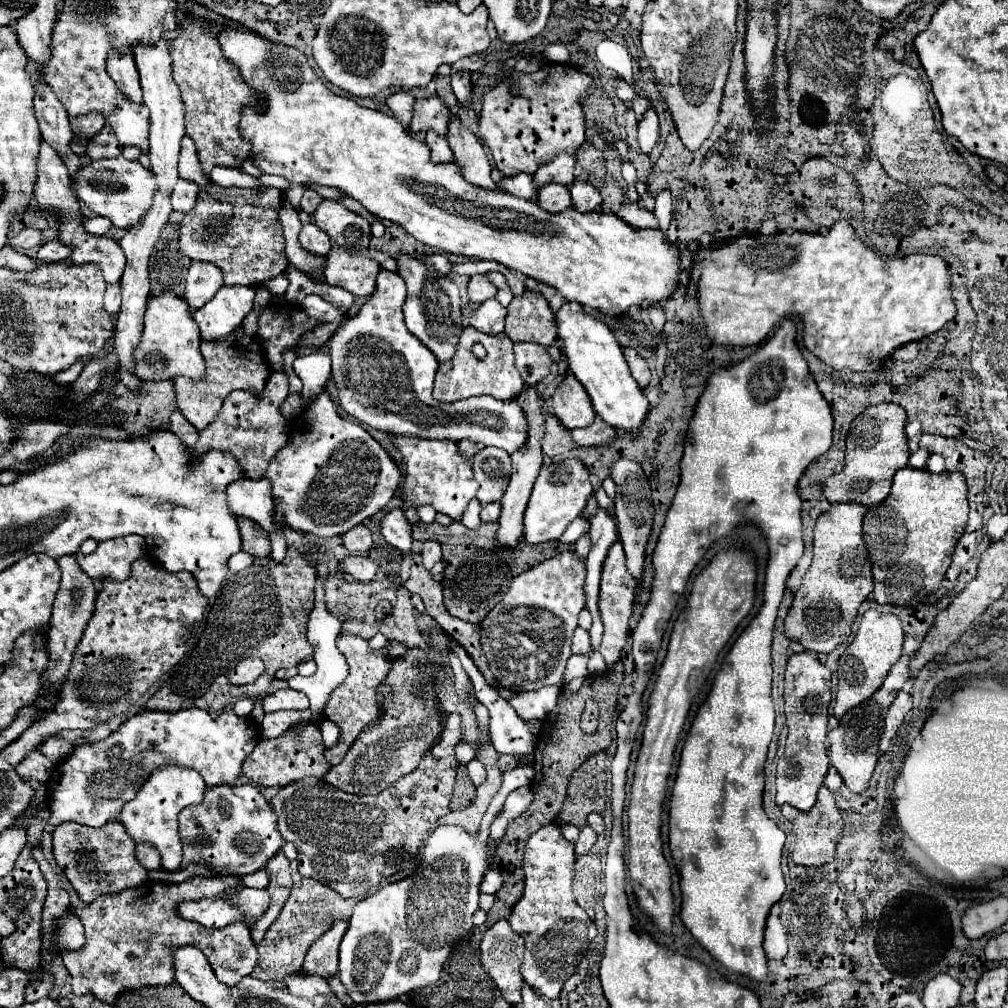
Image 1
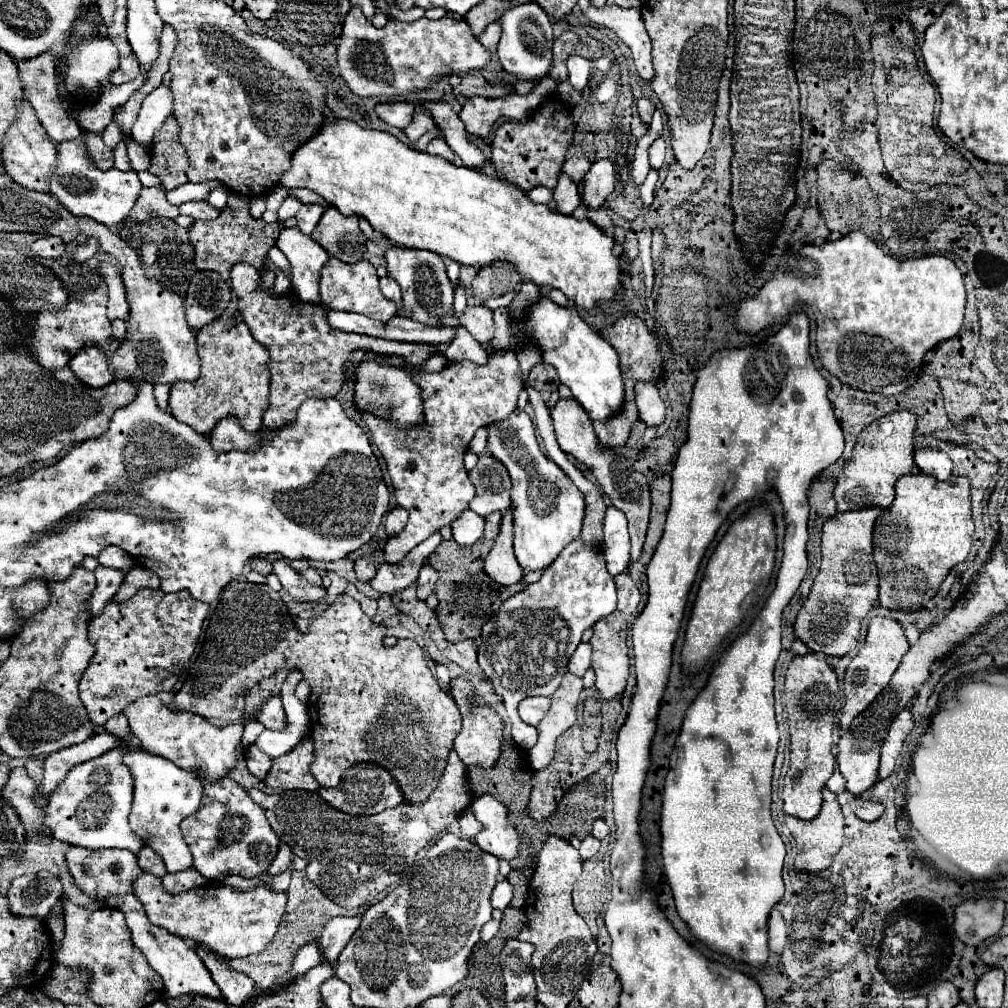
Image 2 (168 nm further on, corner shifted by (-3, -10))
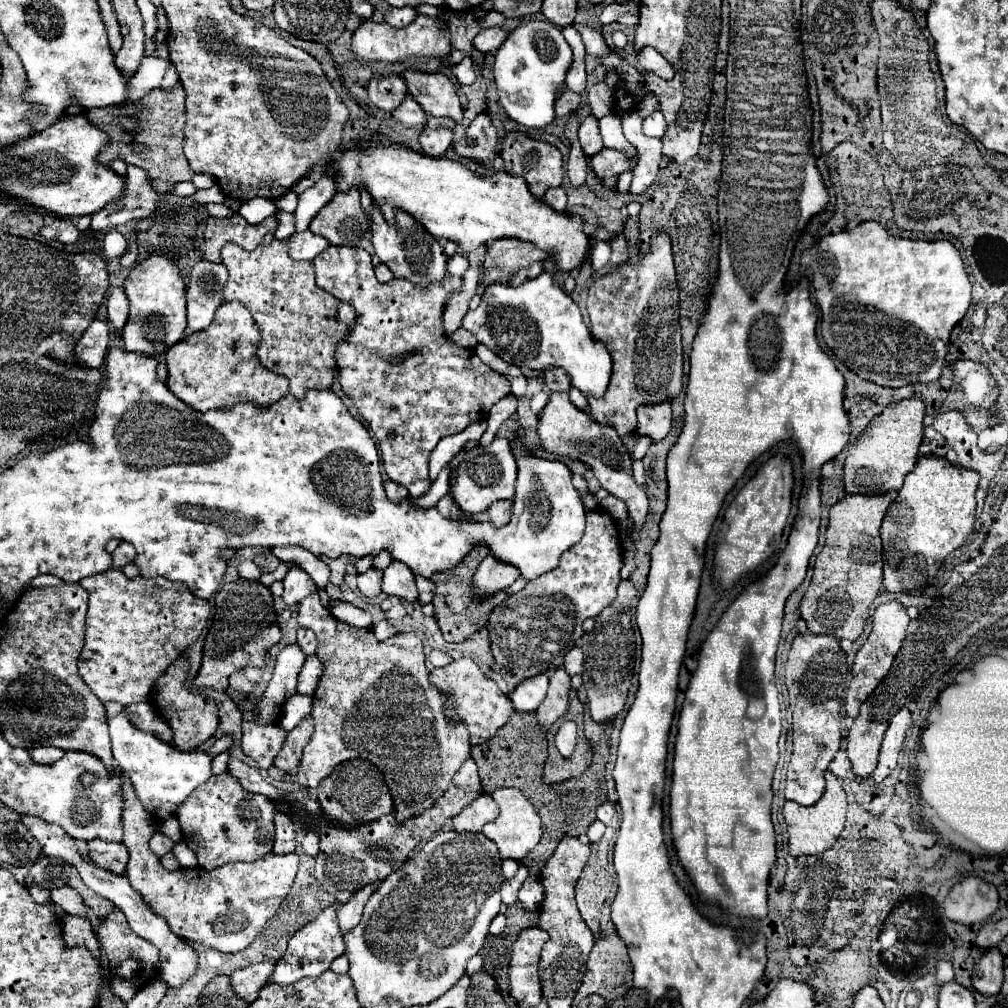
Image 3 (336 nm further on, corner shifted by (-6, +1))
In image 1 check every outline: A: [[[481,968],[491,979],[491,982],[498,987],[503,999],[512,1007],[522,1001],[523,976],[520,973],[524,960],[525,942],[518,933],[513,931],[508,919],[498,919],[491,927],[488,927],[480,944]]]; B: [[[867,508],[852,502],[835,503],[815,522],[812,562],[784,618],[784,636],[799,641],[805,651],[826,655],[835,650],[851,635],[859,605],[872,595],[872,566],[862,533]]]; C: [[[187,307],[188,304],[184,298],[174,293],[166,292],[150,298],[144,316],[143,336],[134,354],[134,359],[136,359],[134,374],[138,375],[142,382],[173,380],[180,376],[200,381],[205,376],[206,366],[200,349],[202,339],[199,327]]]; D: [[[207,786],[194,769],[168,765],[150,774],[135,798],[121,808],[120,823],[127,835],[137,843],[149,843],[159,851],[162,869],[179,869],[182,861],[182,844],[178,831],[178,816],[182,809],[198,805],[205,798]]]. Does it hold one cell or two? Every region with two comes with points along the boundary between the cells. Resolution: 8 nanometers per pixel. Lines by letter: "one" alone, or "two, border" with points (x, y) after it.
A: one
B: one
C: one
D: one

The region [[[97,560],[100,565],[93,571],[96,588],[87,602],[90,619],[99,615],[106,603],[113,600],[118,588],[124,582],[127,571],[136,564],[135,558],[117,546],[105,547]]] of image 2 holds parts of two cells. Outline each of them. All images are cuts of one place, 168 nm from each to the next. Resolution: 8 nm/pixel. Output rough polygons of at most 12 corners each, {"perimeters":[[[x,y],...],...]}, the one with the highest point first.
{"perimeters":[[[105,547],[97,560],[104,567],[125,572],[136,564],[124,549]],[[99,565],[96,588],[87,602],[89,618],[113,600],[127,575]]]}

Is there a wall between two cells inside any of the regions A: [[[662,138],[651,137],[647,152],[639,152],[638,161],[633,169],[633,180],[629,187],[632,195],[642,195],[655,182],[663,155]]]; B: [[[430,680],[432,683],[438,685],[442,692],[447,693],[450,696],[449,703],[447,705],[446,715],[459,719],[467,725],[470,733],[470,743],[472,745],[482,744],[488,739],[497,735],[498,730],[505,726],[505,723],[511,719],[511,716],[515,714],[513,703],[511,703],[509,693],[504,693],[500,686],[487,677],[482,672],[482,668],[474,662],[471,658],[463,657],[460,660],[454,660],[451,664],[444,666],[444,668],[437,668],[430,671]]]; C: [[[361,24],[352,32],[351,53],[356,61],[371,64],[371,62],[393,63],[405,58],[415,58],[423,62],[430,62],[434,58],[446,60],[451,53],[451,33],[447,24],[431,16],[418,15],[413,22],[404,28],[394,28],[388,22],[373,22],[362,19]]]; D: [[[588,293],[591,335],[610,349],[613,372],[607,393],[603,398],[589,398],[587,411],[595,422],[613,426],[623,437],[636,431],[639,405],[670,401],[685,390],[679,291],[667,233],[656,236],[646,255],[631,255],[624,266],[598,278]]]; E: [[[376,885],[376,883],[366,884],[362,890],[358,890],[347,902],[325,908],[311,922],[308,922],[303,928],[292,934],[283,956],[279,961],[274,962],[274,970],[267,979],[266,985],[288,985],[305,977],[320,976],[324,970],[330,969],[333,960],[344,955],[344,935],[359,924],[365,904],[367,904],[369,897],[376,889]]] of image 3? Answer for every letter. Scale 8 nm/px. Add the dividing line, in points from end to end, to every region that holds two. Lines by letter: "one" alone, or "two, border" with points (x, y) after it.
A: one
B: one
C: one
D: one
E: two, border (337, 905), (335, 907), (336, 920), (339, 929), (344, 934)

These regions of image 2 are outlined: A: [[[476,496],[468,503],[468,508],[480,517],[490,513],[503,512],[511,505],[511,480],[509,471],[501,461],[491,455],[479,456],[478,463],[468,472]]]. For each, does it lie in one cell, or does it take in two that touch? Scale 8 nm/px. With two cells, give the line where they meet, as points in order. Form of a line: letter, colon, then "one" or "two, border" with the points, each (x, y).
A: one

